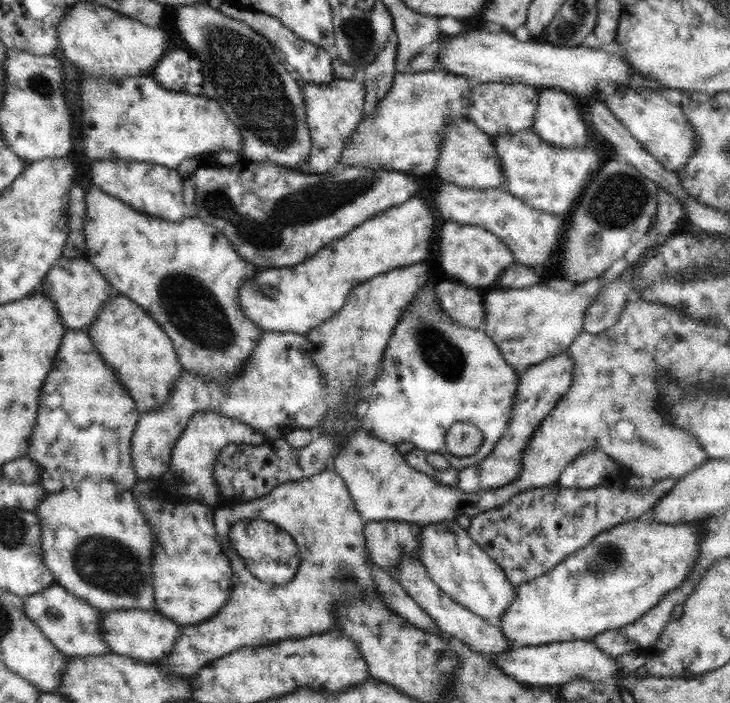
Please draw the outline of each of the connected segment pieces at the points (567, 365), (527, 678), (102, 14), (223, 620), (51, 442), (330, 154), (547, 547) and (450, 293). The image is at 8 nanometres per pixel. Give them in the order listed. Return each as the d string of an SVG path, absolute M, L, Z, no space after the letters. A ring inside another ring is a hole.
M564 352L529 366L520 373L516 388L517 395L513 404L513 415L507 425L507 432L500 437L488 457L474 466L459 471L457 488L468 493L491 490L492 488L502 488L518 478L524 449L528 446L542 420L554 410L557 402L570 389L573 370L574 361L571 360L568 353Z
M592 640L551 642L545 645L511 645L509 650L500 656L493 656L497 660L491 661L504 674L527 686L555 686L559 687L575 680L589 680L590 682L605 682L617 678L619 664L615 657L604 654Z
M82 1L69 6L57 29L58 46L62 48L67 60L79 68L80 72L94 78L153 76L156 63L167 50L166 34L162 26L145 25L95 2Z
M330 467L310 478L288 481L275 486L268 494L246 502L220 506L214 512L216 540L223 553L229 558L233 572L233 585L226 604L207 621L200 624L189 624L181 627L180 636L174 643L172 652L160 660L153 662L171 675L192 677L207 664L224 654L246 646L264 646L270 642L278 642L286 638L310 636L327 630L337 630L337 602L351 596L367 596L377 598L379 592L373 577L373 568L367 561L365 536L363 528L365 520L356 511L354 499L349 493L346 483ZM260 518L285 530L298 545L301 561L296 574L288 583L272 585L258 580L247 568L241 556L233 549L229 537L231 526L244 519Z
M70 328L66 329L62 342L58 347L58 352L56 353L52 370L48 372L44 384L42 385L41 395L39 398L39 405L37 408L37 419L35 428L33 428L32 434L30 435L30 442L28 447L28 455L41 470L40 480L38 483L41 487L45 488L47 493L53 492L57 493L61 490L71 489L72 487L77 487L83 481L93 482L101 484L104 481L110 481L120 485L124 489L132 489L136 486L139 481L138 475L133 467L132 457L131 457L131 438L136 428L136 423L138 422L139 415L141 412L136 410L136 405L128 389L116 378L114 370L103 361L103 358L98 354L95 349L93 340L91 336L83 330L72 330Z
M333 73L330 82L304 82L303 99L311 142L307 166L312 166L318 175L328 173L341 162L341 152L363 118L364 85L361 79L344 79Z
M663 478L653 485L628 491L606 487L587 487L584 490L576 487L564 488L556 482L548 486L523 490L510 498L506 504L477 514L470 519L467 531L474 542L500 565L508 582L516 588L520 583L541 577L548 570L554 568L556 563L564 560L568 555L574 554L579 548L588 545L603 531L623 522L646 517L659 498L662 498L675 485L676 481L676 479Z
M439 280L435 286L435 297L442 311L456 324L472 329L480 329L485 324L484 294L478 290L452 280Z

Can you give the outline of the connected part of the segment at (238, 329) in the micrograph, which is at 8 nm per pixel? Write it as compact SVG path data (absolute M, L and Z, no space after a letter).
M96 185L85 190L85 199L84 258L102 274L102 278L113 286L117 294L132 300L161 326L172 339L183 371L200 375L204 379L226 381L228 378L229 382L234 381L263 333L263 330L242 312L238 302L240 287L261 268L244 262L232 250L230 242L220 230L202 222L196 216L184 217L180 222L153 218L130 208Z

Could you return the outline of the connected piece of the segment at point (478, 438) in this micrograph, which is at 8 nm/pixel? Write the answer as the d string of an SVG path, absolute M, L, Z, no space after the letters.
M456 421L446 431L445 446L454 456L472 456L482 443L483 432L472 423Z

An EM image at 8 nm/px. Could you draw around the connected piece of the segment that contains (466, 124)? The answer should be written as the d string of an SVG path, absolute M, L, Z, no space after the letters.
M468 118L453 120L444 131L441 153L435 171L444 182L468 189L499 188L503 183L501 160L493 140Z

